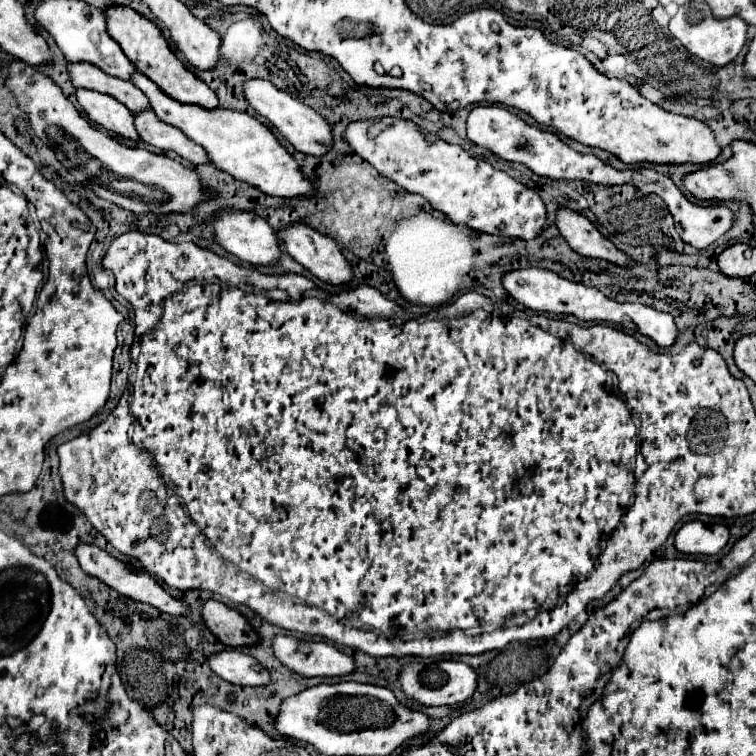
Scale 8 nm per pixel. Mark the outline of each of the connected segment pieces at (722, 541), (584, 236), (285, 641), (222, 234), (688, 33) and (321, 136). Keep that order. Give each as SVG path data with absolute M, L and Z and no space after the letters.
M688 521L676 533L676 549L686 555L716 555L730 539L726 525L706 525L702 521Z
M558 209L556 225L562 237L568 241L568 245L584 257L606 259L620 267L632 267L636 263L630 255L620 251L612 241L602 237L600 231L594 227L594 223L582 213L570 209Z
M288 635L274 637L274 655L304 677L342 677L356 669L350 655L324 641L300 641Z
M230 211L226 215L218 215L212 221L212 227L216 231L216 241L232 255L238 259L252 263L252 265L264 265L264 267L274 267L280 257L282 249L276 237L276 231L266 223L266 219L254 215L254 213L244 213L244 211Z
M690 1L678 9L678 13L670 19L670 33L696 57L712 63L712 65L728 65L736 59L736 55L742 51L746 43L746 29L748 25L738 19L714 19L710 13L710 7L704 1Z
M262 79L246 81L244 97L250 103L250 107L256 109L256 113L260 113L264 119L268 119L272 123L272 127L276 127L294 145L296 151L306 153L306 155L316 155L316 157L322 157L332 151L332 145L334 145L332 125L318 111L314 111L312 107L294 99L286 91L276 89L270 81L262 81Z

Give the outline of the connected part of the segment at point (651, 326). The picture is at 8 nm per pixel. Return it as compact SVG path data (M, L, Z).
M520 269L512 271L504 277L506 291L524 307L534 311L546 311L546 313L558 313L558 315L574 315L582 321L610 321L618 323L624 329L636 329L638 333L650 337L658 347L670 347L676 343L678 327L670 313L656 311L646 305L638 303L618 303L614 299L608 299L594 287L586 287L582 283L572 283L568 279L562 279L560 275L546 271L546 269Z

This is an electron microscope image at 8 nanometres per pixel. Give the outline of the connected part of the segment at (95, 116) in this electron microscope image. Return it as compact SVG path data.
M76 91L76 99L88 117L100 127L116 133L118 137L138 141L138 131L134 127L134 115L120 101L98 91Z

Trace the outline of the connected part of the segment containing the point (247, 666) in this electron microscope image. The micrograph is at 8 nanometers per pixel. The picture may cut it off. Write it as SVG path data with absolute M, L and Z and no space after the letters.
M228 649L228 651L208 657L208 665L218 677L222 677L234 685L270 683L270 673L252 655L246 655L236 649Z

